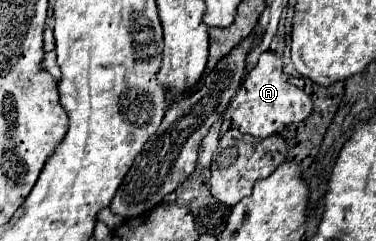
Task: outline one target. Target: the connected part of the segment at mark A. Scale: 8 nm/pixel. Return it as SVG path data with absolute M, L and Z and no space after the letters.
M265 51L265 55L259 57L257 67L245 77L241 89L231 101L229 113L231 113L231 127L239 129L241 133L253 135L253 137L271 137L275 133L281 133L291 123L305 121L313 111L311 97L299 89L297 85L291 85L287 77L283 75L283 61L271 51Z

